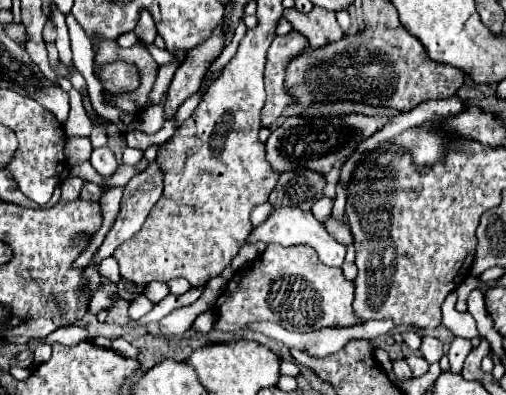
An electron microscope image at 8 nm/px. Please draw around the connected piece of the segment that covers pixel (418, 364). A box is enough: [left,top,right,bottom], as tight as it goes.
[405,354,429,376]

